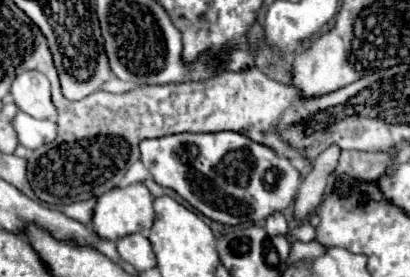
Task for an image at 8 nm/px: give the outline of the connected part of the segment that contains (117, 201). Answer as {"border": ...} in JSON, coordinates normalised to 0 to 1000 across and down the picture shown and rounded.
{"border":[[[317,664],[302,679],[263,686],[263,700],[249,700],[234,722],[234,744],[224,758],[224,801],[220,823],[249,859],[249,866],[288,866],[298,852],[327,845],[327,838],[361,838],[376,794],[371,758],[371,700],[351,664]]]}

